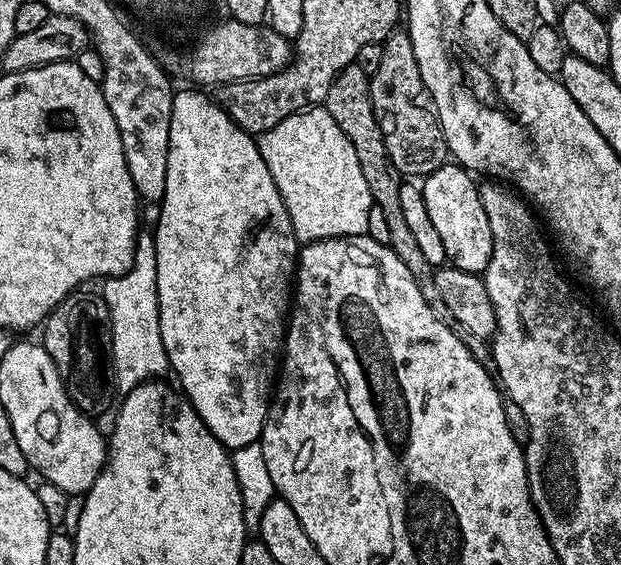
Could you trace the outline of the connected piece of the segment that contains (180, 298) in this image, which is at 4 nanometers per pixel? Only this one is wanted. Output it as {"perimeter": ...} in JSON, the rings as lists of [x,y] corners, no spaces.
{"perimeter":[[[198,89],[183,90],[173,97],[173,112],[169,120],[169,176],[165,176],[165,196],[159,210],[159,227],[153,230],[157,258],[157,296],[160,308],[161,338],[168,354],[170,369],[179,377],[178,385],[192,408],[201,416],[201,420],[217,436],[217,440],[234,452],[245,444],[258,442],[263,436],[263,425],[267,419],[267,407],[273,397],[273,387],[281,370],[281,351],[285,341],[285,319],[289,314],[289,303],[293,298],[293,279],[297,273],[297,255],[301,249],[295,241],[293,224],[289,212],[261,160],[259,143],[240,126],[215,101],[207,98]]]}

